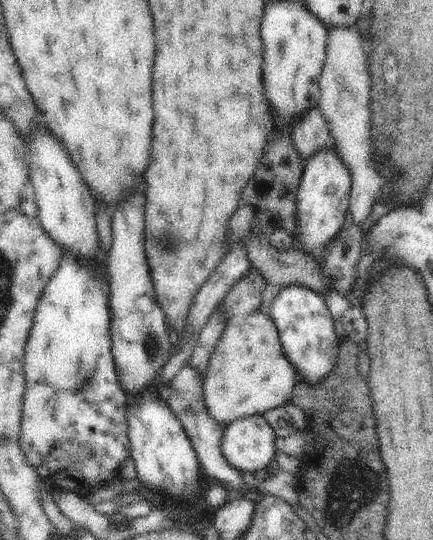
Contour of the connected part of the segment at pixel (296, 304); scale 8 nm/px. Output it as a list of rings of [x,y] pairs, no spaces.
[[[297,284],[281,288],[271,304],[271,315],[281,331],[287,358],[299,370],[299,383],[309,382],[311,386],[319,386],[335,374],[343,342],[335,332],[335,316],[321,294]]]

